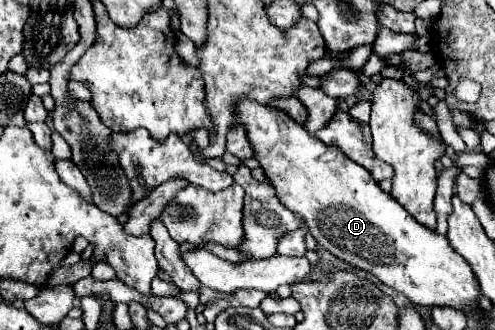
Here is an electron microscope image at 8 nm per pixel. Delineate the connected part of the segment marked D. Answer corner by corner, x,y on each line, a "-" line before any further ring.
241,100
237,104
239,122
247,128
247,136
253,144
255,158
261,162
269,182
277,190
277,198
295,214
301,214
309,232
315,236
319,246
329,250
339,260
351,264
353,268
371,272
377,276
385,286
405,294
411,302
421,306
475,306
479,296
477,284
473,284
471,268
453,252
447,238
437,234
435,230
419,224
391,194
383,192
379,184
371,178
371,174
349,160
339,148
321,144
315,136
305,132
301,124
289,120
285,112
273,112
273,108
265,108
263,104

